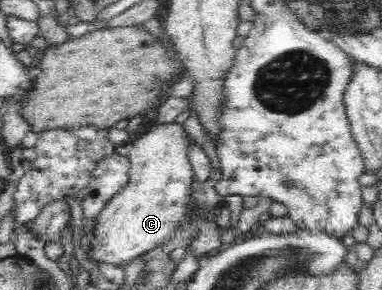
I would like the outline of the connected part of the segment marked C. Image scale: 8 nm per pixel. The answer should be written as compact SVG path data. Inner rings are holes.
M176 122L152 125L132 144L128 156L131 163L128 183L102 207L96 223L93 224L93 231L90 231L90 238L87 240L90 244L90 253L87 255L92 263L100 261L124 267L132 259L140 257L176 235L186 208L189 207L195 175L186 154L186 134L182 125Z

